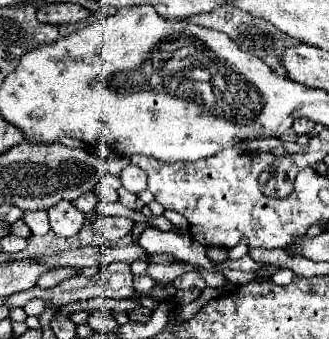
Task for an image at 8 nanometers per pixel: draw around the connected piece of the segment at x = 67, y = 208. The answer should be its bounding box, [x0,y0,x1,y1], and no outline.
[48,201,86,237]

